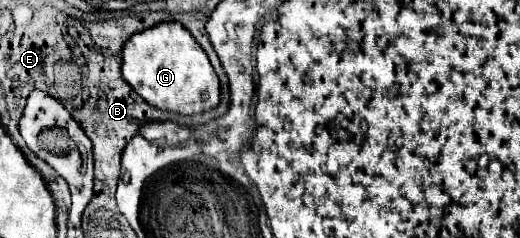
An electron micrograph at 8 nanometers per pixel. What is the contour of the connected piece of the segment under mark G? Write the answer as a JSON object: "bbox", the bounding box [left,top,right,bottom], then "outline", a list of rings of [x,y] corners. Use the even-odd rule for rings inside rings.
{"bbox":[122,23,220,115],"outline":[[[158,23],[132,35],[122,49],[122,77],[148,105],[162,111],[198,115],[220,103],[220,79],[204,49],[180,23]]]}

